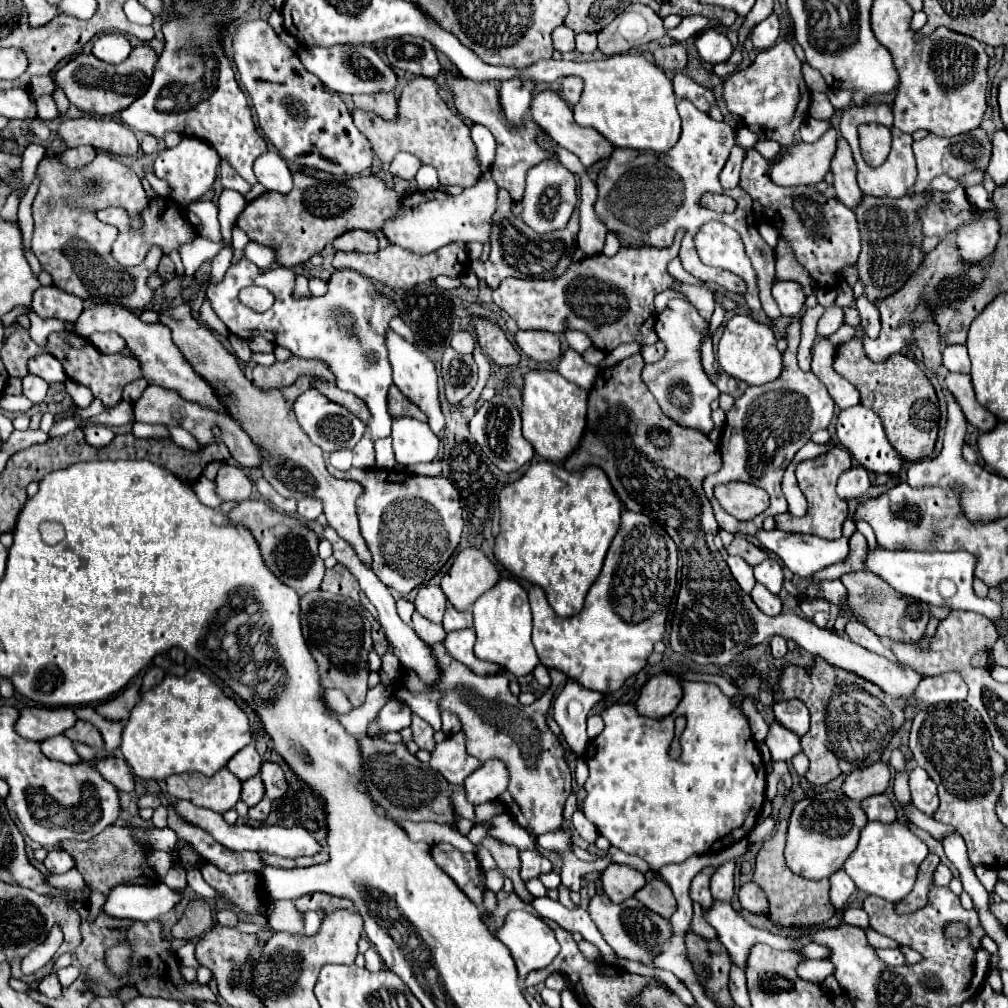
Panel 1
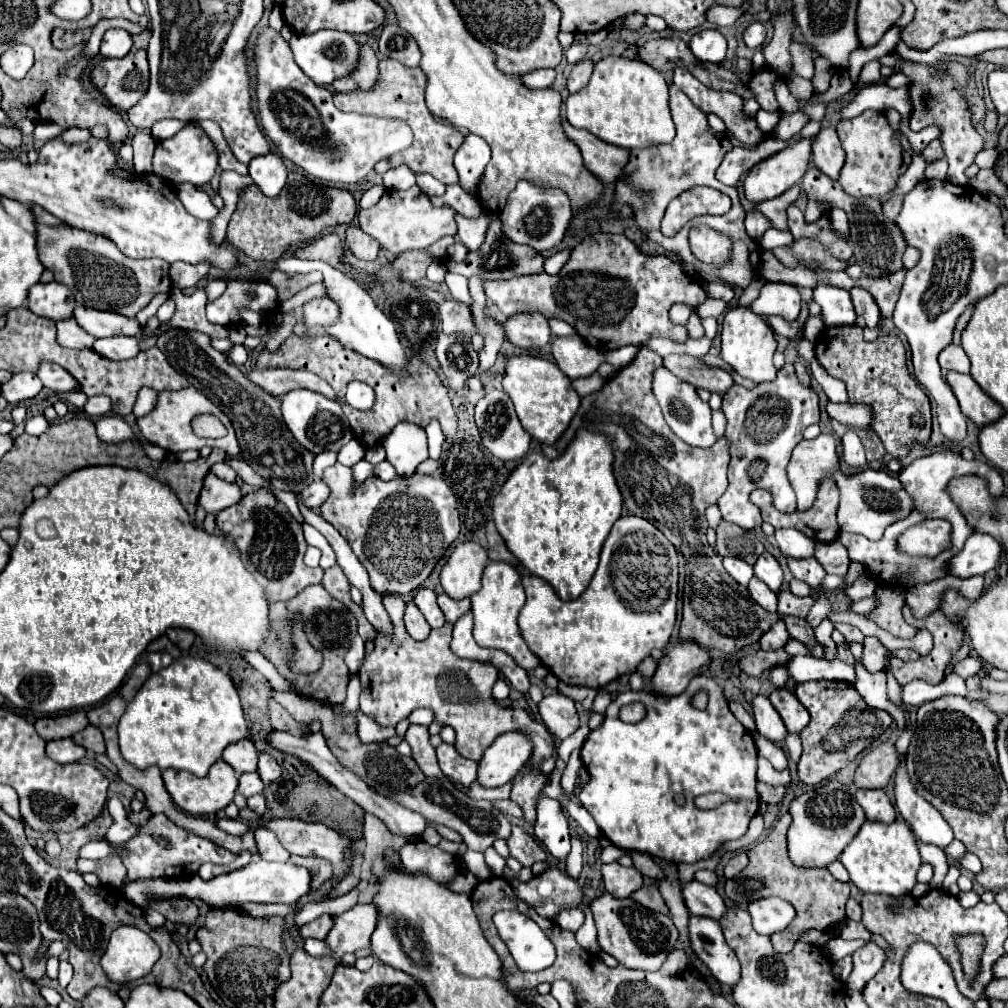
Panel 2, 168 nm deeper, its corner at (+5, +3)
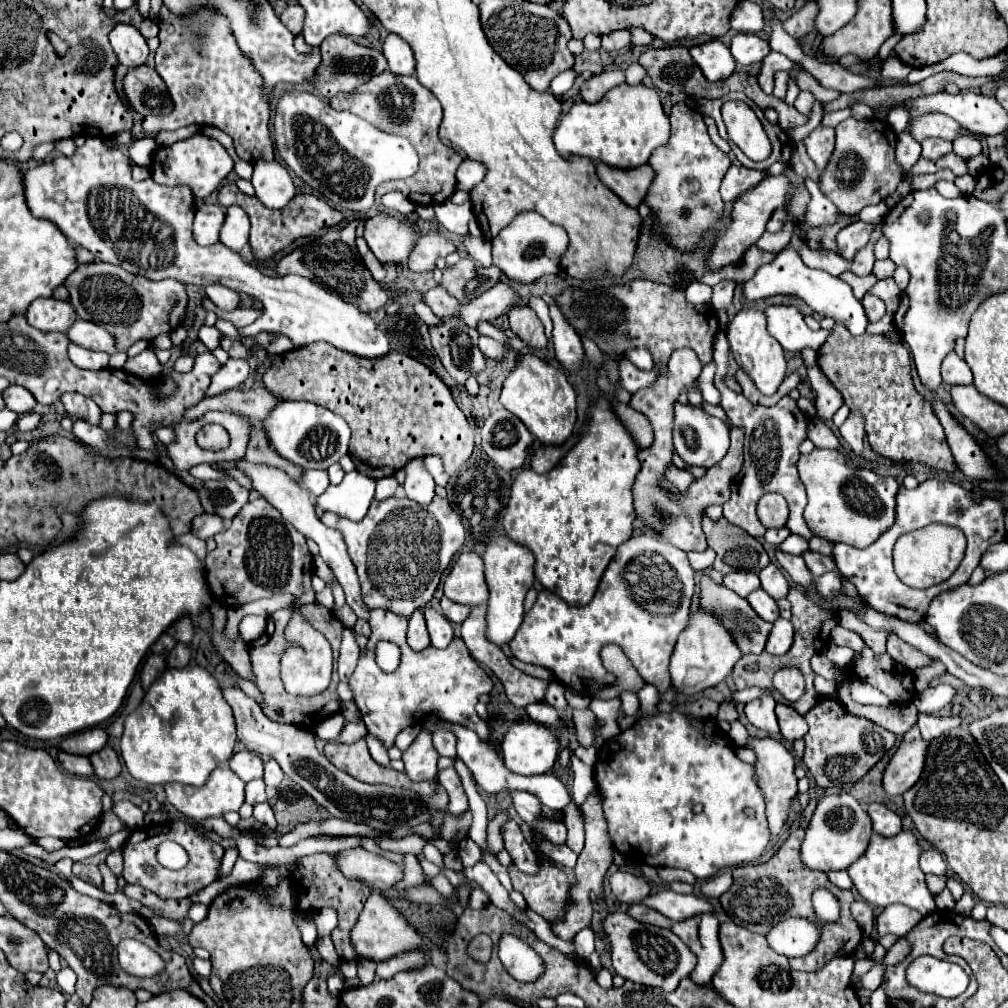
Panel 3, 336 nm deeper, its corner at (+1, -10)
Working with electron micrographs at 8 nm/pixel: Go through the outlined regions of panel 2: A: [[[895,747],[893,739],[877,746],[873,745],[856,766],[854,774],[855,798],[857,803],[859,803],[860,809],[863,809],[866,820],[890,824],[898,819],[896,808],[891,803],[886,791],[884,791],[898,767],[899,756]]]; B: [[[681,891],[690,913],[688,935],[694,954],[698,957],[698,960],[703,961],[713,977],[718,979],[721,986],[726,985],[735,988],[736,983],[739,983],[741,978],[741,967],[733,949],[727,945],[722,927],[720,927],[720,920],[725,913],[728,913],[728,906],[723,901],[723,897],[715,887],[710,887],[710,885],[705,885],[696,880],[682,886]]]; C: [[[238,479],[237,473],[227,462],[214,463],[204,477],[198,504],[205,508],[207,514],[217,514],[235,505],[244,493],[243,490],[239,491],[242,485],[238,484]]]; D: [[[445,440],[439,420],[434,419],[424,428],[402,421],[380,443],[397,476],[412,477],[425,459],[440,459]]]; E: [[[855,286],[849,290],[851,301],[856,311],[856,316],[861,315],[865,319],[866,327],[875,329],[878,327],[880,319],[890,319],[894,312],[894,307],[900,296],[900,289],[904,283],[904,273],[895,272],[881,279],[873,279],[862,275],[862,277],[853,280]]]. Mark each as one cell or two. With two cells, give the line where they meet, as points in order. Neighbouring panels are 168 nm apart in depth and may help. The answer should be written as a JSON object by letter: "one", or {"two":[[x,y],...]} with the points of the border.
{"A":{"two":[[856,790],[859,788],[883,790]]},"B":{"two":[[690,916],[708,916],[719,921]]},"C":{"two":[[210,472],[225,480],[236,481]]},"D":{"two":[[424,427],[427,442],[429,456]]},"E":{"two":[[855,286],[864,288],[872,296],[882,317]]}}

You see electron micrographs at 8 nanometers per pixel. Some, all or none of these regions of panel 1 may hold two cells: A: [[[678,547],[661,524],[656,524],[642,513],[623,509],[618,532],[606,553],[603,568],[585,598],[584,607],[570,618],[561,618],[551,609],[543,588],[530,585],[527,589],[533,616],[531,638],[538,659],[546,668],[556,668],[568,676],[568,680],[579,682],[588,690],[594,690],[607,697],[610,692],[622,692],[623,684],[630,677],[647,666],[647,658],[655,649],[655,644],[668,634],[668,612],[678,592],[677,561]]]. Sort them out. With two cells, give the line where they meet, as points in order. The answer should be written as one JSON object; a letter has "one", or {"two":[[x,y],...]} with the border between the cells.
{"A":"one"}

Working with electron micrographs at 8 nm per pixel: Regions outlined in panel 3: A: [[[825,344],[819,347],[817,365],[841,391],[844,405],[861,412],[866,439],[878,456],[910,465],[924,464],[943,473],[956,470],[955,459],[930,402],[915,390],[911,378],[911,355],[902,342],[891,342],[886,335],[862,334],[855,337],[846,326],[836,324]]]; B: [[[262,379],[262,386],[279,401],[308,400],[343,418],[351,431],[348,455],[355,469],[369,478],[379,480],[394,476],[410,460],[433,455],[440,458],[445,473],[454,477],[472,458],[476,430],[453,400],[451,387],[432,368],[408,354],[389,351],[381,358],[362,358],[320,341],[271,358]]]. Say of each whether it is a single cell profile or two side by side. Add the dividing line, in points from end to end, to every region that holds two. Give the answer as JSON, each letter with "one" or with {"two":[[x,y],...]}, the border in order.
{"A":"one","B":"one"}

